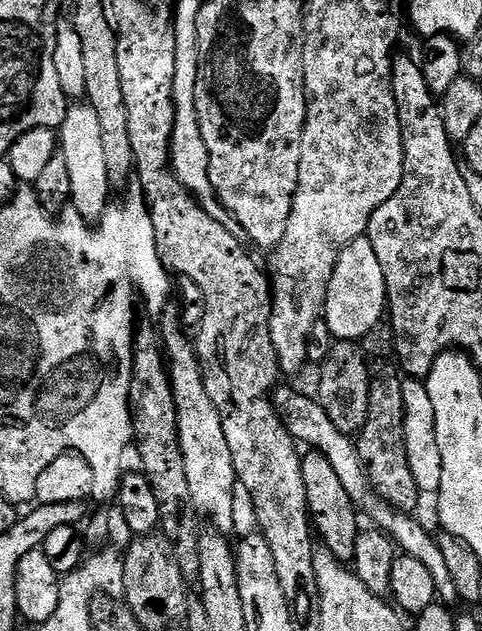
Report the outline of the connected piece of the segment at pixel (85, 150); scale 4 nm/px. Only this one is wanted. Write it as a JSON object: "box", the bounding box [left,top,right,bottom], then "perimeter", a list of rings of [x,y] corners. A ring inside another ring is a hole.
{"box":[57,101,113,220],"perimeter":[[[85,101],[68,106],[65,121],[62,127],[58,128],[57,139],[61,144],[61,153],[69,165],[70,206],[80,211],[84,219],[94,220],[103,214],[113,194],[109,173],[105,170],[105,157],[101,150],[101,128],[97,122],[97,113],[93,113],[93,109]]]}

